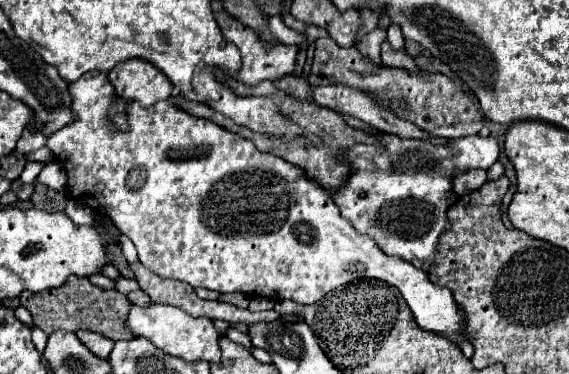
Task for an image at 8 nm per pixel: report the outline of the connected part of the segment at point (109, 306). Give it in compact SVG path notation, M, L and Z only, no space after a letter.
M88 279L80 281L68 281L64 289L46 289L40 293L22 293L20 297L22 307L26 307L32 315L32 321L36 327L40 327L44 333L54 333L58 329L62 331L96 331L108 339L132 339L128 329L124 329L124 317L128 315L130 301L120 291L104 291L94 287Z

